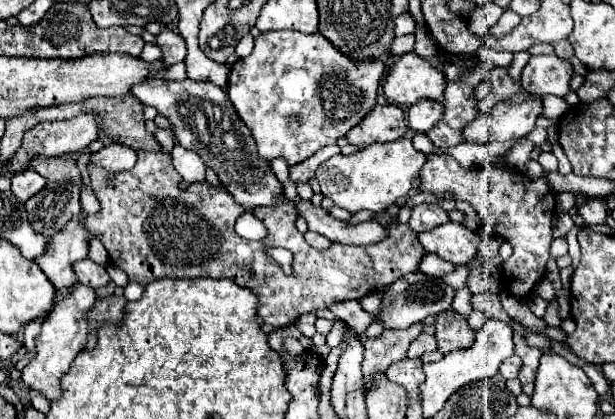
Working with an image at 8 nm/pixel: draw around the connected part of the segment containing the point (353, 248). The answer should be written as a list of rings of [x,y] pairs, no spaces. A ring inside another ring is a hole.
[[[138,151],[138,161],[132,169],[110,173],[102,167],[90,167],[90,183],[94,189],[96,199],[100,201],[100,211],[94,215],[86,215],[82,219],[82,225],[90,235],[96,235],[104,249],[108,251],[108,257],[112,265],[120,267],[130,281],[140,283],[146,287],[154,279],[170,277],[170,279],[184,279],[184,277],[228,277],[240,287],[248,287],[258,297],[258,315],[264,319],[264,323],[272,327],[286,327],[298,321],[298,317],[312,313],[314,309],[324,309],[332,301],[344,301],[344,299],[360,299],[362,295],[370,291],[382,291],[386,285],[394,283],[394,279],[404,277],[406,273],[418,271],[418,263],[424,257],[424,247],[420,245],[416,233],[410,229],[410,225],[402,225],[398,221],[386,223],[384,229],[388,231],[386,239],[372,243],[372,245],[344,245],[332,241],[328,249],[314,249],[306,243],[304,235],[296,229],[296,211],[290,207],[290,203],[278,203],[278,207],[258,207],[254,209],[254,215],[264,223],[268,229],[266,241],[248,241],[240,237],[234,231],[236,219],[244,213],[242,205],[238,205],[232,195],[226,191],[226,187],[212,187],[210,183],[186,183],[178,171],[172,165],[170,155],[166,153],[150,153],[150,151]],[[266,245],[280,245],[294,253],[294,273],[286,277],[282,269],[266,259],[264,247]]]

